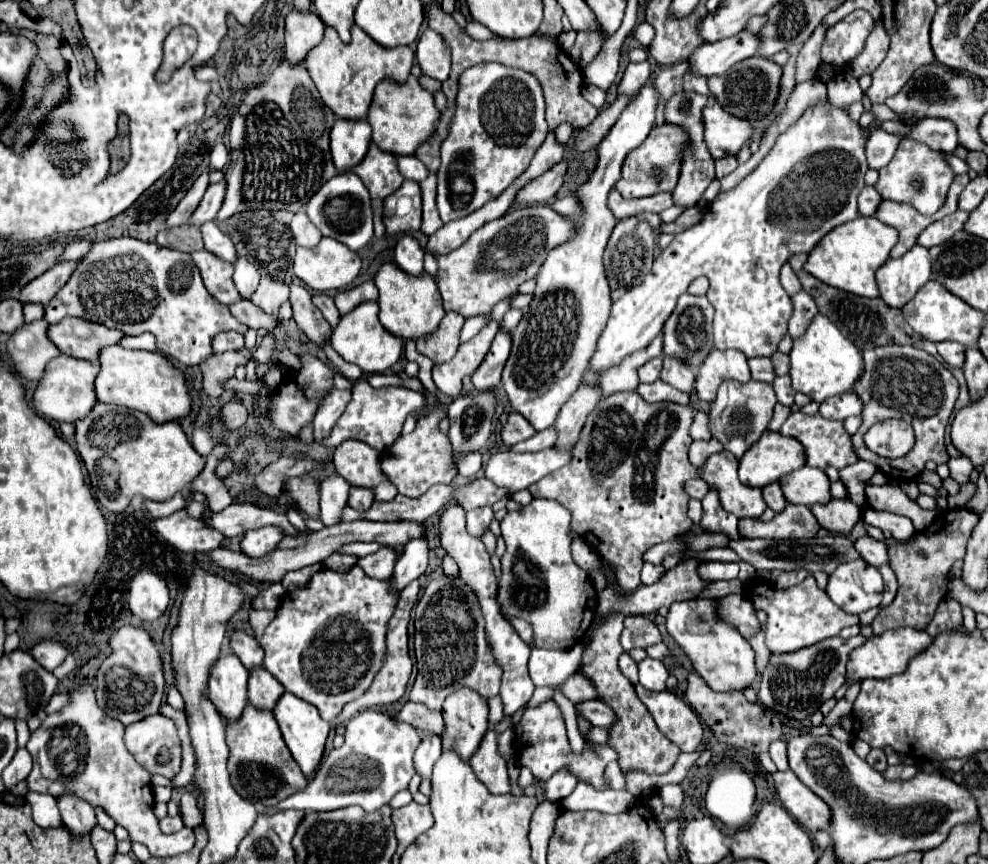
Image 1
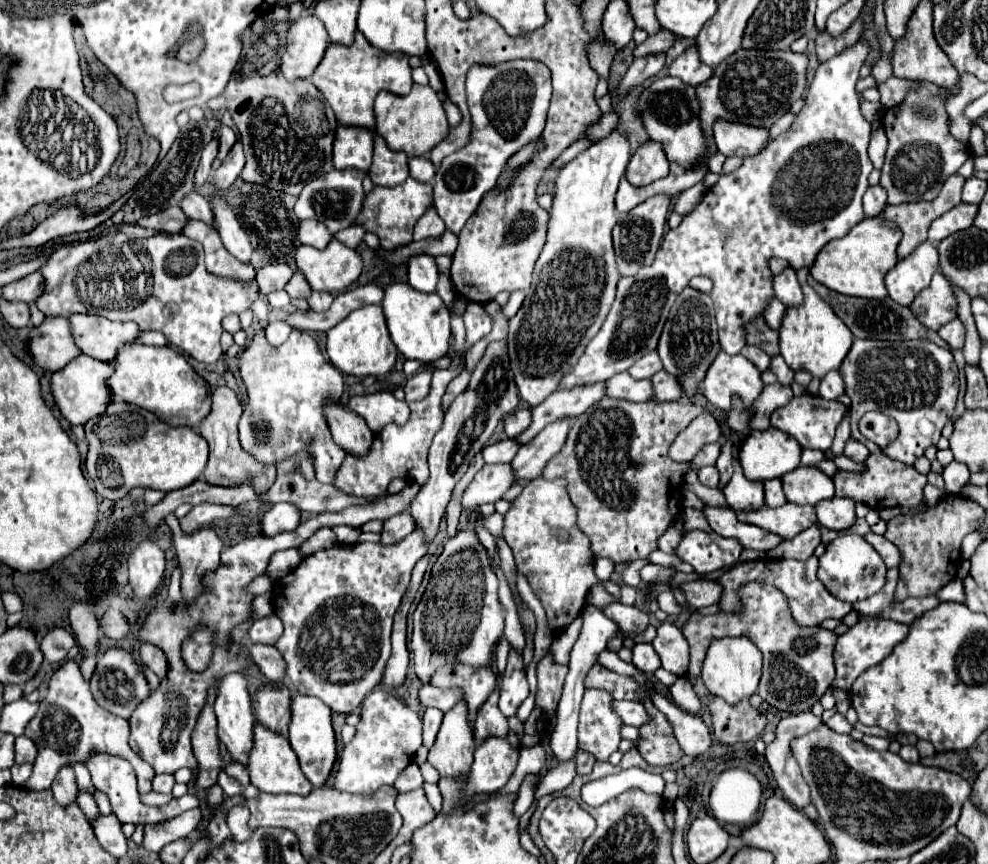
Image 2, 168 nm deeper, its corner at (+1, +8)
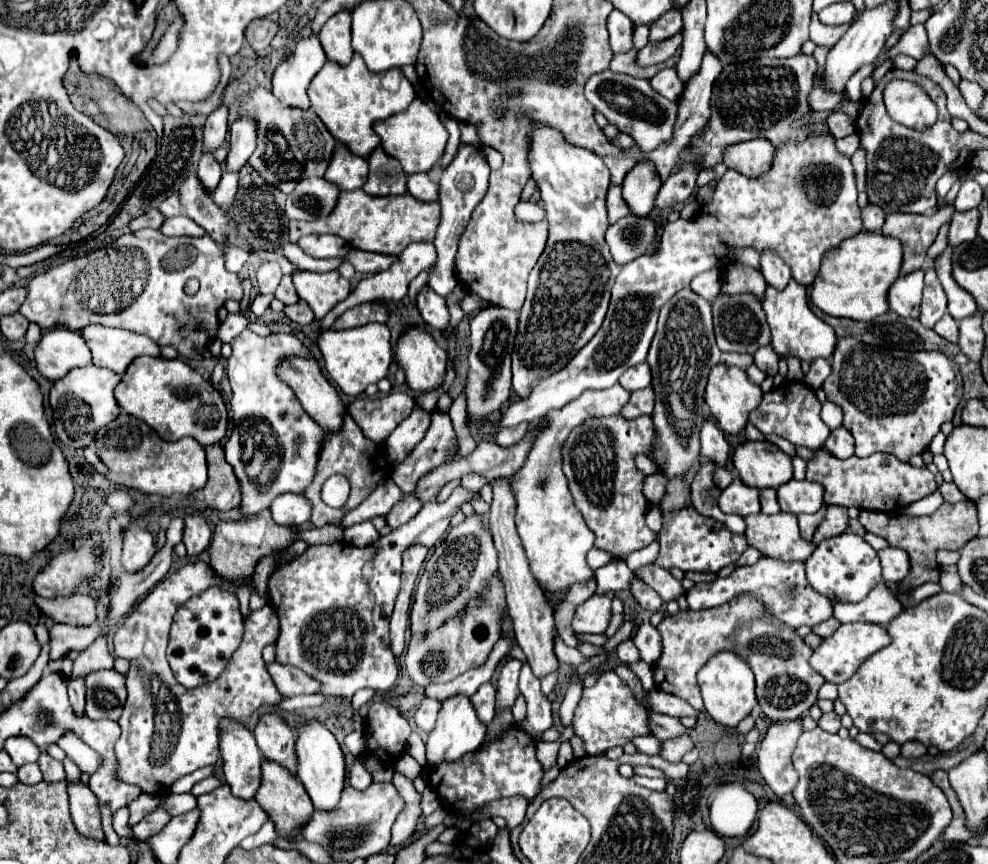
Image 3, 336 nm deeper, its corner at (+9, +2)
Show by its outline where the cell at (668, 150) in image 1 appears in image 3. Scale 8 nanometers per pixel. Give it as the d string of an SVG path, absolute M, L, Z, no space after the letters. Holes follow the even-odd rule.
M649 161L637 163L623 181L623 197L631 209L631 213L643 217L653 209L653 199L661 187L661 179L657 177L657 169L649 165Z

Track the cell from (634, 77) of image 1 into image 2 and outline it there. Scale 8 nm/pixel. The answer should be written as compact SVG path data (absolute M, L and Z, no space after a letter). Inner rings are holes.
M659 29L655 35L649 35L645 43L637 45L633 55L651 55L651 53L665 53L675 41L675 33L667 31L667 29Z

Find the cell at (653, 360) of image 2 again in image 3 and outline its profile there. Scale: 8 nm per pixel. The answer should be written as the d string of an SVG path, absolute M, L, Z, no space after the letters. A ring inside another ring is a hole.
M641 363L641 365L635 365L633 369L627 369L623 375L621 375L621 381L619 381L627 391L637 391L637 389L645 389L651 385L651 369L647 363Z

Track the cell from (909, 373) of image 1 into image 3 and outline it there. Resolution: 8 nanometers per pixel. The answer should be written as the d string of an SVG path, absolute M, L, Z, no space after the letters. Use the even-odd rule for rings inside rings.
M839 339L837 341L837 347L835 347L835 353L831 357L831 375L829 379L825 381L823 385L823 391L827 395L827 399L835 405L839 405L843 409L843 427L851 431L851 435L855 437L855 447L857 447L857 457L869 457L873 453L891 453L895 455L899 461L905 461L909 463L909 459L913 455L921 455L923 451L929 449L929 443L931 439L935 437L935 433L939 433L939 427L945 423L945 421L951 421L953 419L953 413L955 413L955 407L959 405L961 401L961 395L963 395L963 381L961 381L961 373L959 373L959 367L949 359L945 357L943 353L937 353L937 351L889 351L889 353L883 353L883 349L877 349L877 347L871 347L871 345L865 345L857 339Z

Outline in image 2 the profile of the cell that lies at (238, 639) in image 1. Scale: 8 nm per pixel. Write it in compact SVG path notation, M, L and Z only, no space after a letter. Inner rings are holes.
M253 645L249 649L249 655L253 655L253 661L265 673L267 679L271 679L271 681L283 681L287 677L285 659L281 657L281 653L275 647Z

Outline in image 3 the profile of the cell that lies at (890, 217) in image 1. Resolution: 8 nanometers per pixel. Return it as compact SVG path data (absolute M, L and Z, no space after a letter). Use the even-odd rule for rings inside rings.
M941 205L929 215L889 213L885 217L885 225L881 231L889 237L897 237L903 243L903 275L923 267L929 245L933 243L939 227L951 221L953 211L953 205Z

